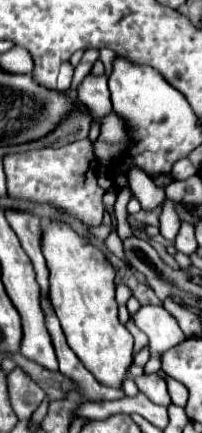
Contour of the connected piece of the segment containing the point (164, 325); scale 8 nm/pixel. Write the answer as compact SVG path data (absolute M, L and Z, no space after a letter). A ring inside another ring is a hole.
M141 306L135 314L131 314L135 326L149 336L149 352L151 358L145 364L145 374L157 374L161 370L159 358L171 346L177 346L185 340L177 320L163 306Z

